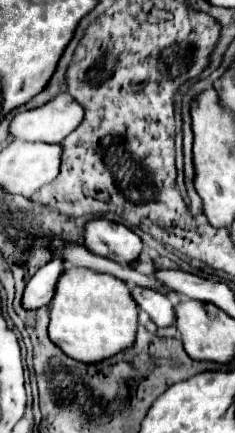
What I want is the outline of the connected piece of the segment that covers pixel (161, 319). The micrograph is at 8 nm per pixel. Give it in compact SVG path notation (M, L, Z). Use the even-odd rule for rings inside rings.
M132 288L132 296L134 296L136 304L140 304L140 308L144 312L148 312L150 320L158 328L166 328L166 326L172 326L176 322L176 308L164 294L156 292L156 290Z

